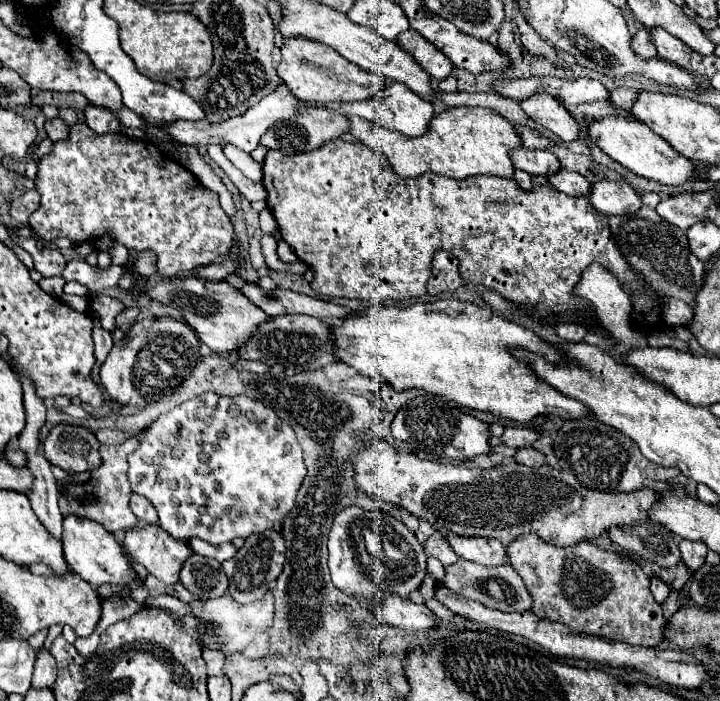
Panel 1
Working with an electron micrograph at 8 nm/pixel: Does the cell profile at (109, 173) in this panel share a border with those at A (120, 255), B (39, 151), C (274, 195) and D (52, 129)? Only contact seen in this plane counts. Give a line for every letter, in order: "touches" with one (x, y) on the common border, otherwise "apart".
A: touches (123, 246)
B: touches (48, 152)
C: apart
D: touches (64, 136)

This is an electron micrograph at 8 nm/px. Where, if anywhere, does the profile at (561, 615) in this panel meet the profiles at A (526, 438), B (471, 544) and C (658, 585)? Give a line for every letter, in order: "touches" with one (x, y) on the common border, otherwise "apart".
A: apart
B: touches (506, 554)
C: touches (651, 592)

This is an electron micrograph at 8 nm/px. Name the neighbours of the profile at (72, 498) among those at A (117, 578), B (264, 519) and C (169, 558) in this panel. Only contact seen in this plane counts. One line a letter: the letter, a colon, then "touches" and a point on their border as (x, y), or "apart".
A: touches (92, 521)
B: touches (128, 464)
C: touches (131, 528)

